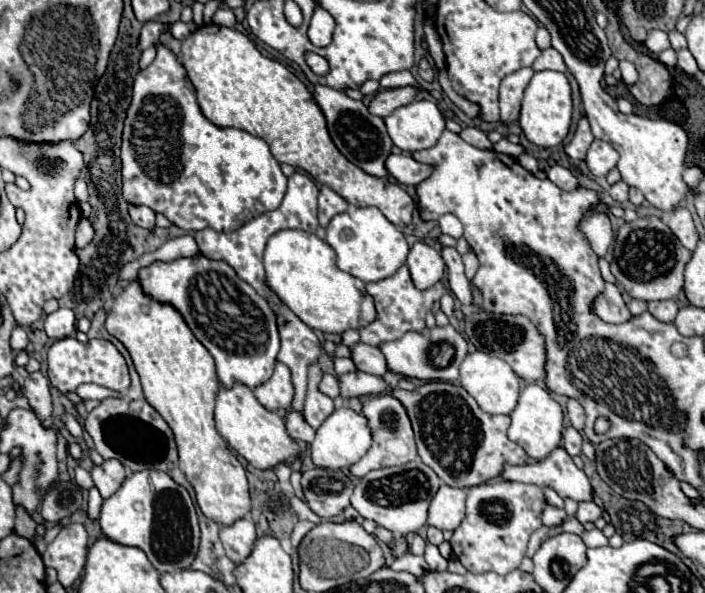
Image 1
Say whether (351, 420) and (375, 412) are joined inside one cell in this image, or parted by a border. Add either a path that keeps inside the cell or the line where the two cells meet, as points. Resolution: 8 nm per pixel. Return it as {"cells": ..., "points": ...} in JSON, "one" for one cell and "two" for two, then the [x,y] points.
{"cells":"two","points":[[348,470],[351,468],[351,465],[357,463],[361,457],[367,454],[372,445],[372,433],[368,419],[362,412]]}

